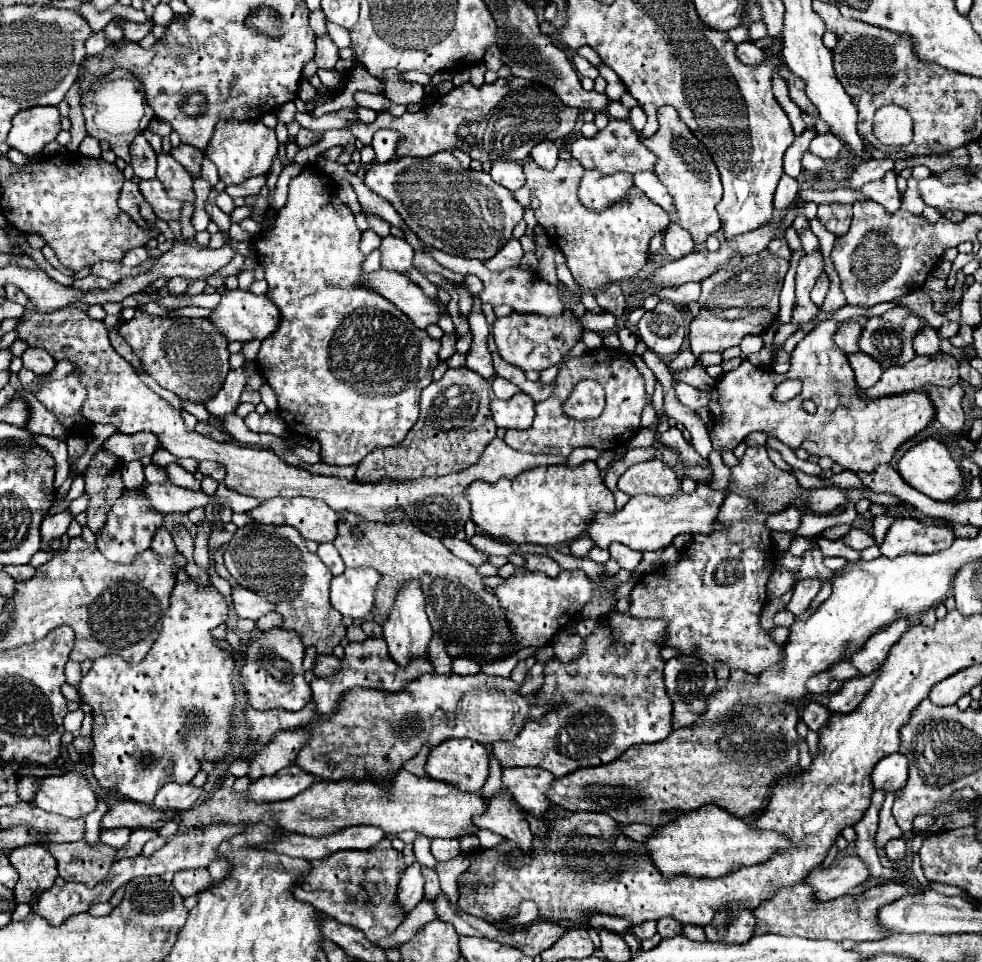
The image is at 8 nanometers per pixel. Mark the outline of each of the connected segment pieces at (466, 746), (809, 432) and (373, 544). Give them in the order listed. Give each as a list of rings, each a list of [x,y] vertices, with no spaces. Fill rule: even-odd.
[[[446,739],[428,753],[424,771],[460,791],[478,793],[488,779],[488,751],[472,739]]]
[[[824,319],[820,325],[808,333],[792,353],[792,369],[786,375],[778,375],[772,369],[756,367],[750,361],[734,371],[724,373],[712,391],[710,411],[714,415],[714,429],[710,433],[716,451],[734,449],[752,431],[762,431],[768,437],[776,437],[790,449],[802,447],[810,455],[830,457],[834,463],[848,471],[874,471],[882,463],[890,463],[900,445],[918,435],[936,417],[936,407],[924,389],[904,391],[900,395],[882,399],[864,399],[858,391],[854,371],[848,363],[844,351],[832,343],[832,331],[836,331],[836,321]],[[798,377],[804,387],[800,399],[790,399],[788,403],[774,401],[774,389],[784,379]],[[802,401],[814,401],[818,411],[808,415],[802,409]]]
[[[402,509],[390,511],[386,523],[360,521],[360,515],[356,515],[352,511],[340,511],[338,513],[338,537],[334,541],[334,547],[338,549],[346,567],[374,567],[382,575],[382,579],[378,583],[378,593],[374,593],[374,609],[378,609],[378,613],[384,617],[388,617],[392,603],[394,603],[394,595],[400,589],[400,585],[406,581],[412,581],[412,579],[420,579],[424,595],[428,597],[426,609],[428,609],[430,623],[432,623],[434,631],[438,631],[442,635],[450,657],[480,659],[484,655],[486,661],[490,663],[490,661],[498,659],[504,651],[504,645],[510,643],[510,629],[506,625],[504,609],[500,607],[496,595],[488,595],[484,591],[482,577],[476,573],[476,567],[472,567],[466,561],[452,555],[442,545],[440,539],[434,539],[434,537],[426,535],[424,531],[420,531],[418,527],[414,527],[414,523],[404,515]]]

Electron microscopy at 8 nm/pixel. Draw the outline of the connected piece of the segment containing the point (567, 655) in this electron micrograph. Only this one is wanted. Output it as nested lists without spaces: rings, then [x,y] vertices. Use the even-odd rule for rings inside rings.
[[[562,631],[560,635],[556,635],[556,639],[552,641],[552,647],[554,647],[554,655],[568,663],[572,659],[576,659],[580,653],[582,653],[582,639],[578,635],[570,635],[566,631]]]

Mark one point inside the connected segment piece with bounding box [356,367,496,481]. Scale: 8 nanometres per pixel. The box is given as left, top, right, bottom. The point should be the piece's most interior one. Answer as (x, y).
(455, 425)

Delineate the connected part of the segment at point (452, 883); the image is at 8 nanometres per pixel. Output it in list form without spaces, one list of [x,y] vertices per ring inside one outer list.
[[[458,855],[450,861],[440,861],[436,865],[436,873],[438,873],[438,879],[440,879],[440,885],[442,885],[442,891],[450,897],[450,901],[456,905],[458,903],[458,889],[456,889],[456,877],[460,873],[464,873],[468,867],[470,867],[470,857],[468,855]]]

